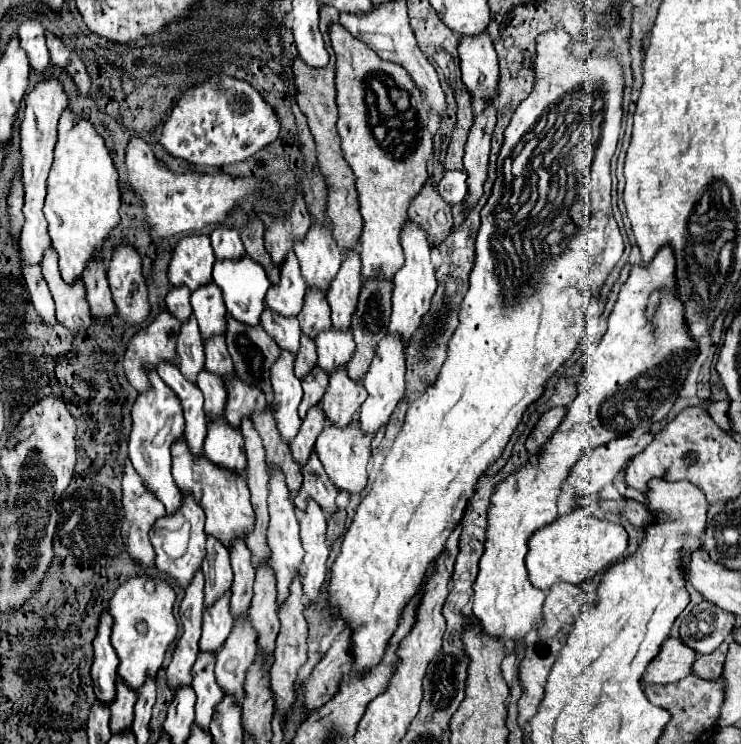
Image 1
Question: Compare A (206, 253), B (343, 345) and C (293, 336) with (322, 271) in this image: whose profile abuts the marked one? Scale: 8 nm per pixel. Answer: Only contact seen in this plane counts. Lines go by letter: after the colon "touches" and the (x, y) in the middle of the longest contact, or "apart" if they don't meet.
A: apart
B: apart
C: apart

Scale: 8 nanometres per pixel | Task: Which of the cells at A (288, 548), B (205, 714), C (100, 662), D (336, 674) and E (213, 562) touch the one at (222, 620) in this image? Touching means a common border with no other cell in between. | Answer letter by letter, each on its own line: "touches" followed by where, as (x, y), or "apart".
A: apart
B: touches (207, 652)
C: apart
D: apart
E: touches (216, 601)

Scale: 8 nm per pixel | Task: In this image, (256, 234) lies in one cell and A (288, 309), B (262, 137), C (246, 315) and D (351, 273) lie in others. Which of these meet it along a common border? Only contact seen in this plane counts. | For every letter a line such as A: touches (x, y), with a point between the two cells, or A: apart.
A: touches (279, 278)
B: apart
C: touches (262, 268)
D: apart

